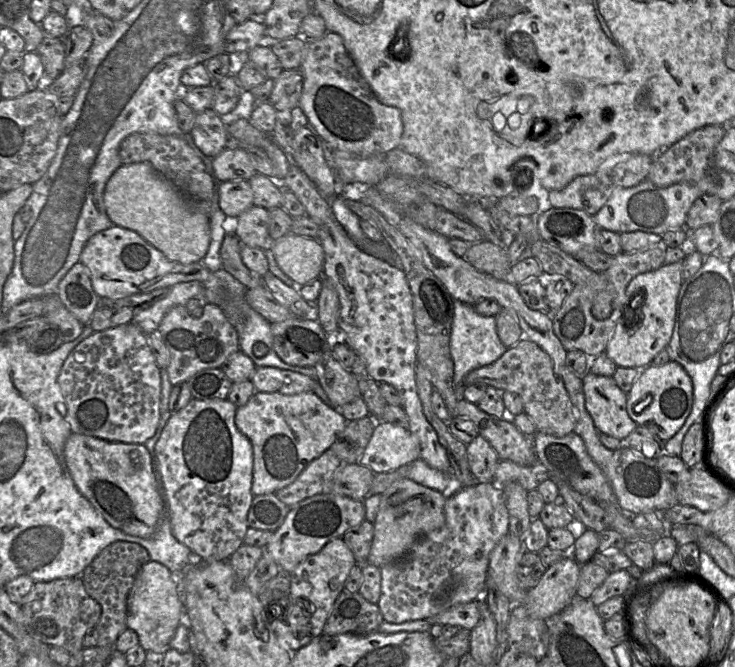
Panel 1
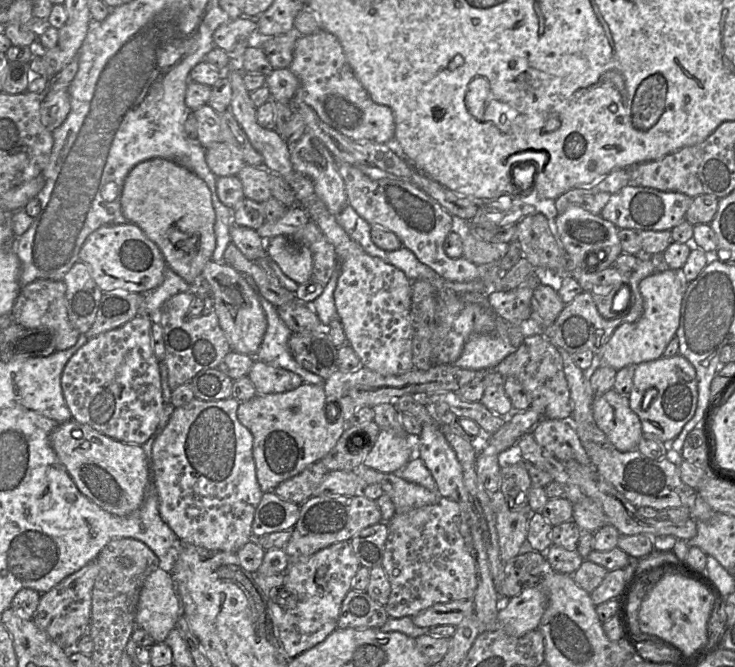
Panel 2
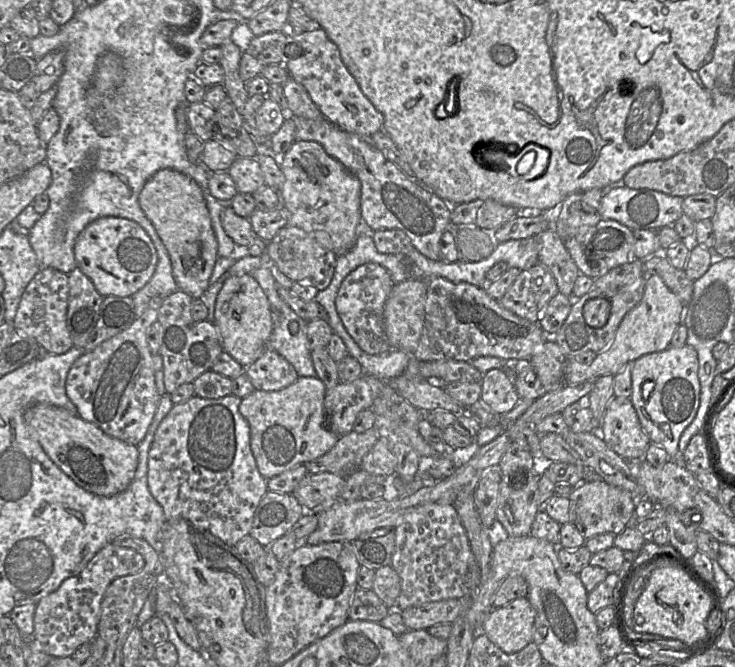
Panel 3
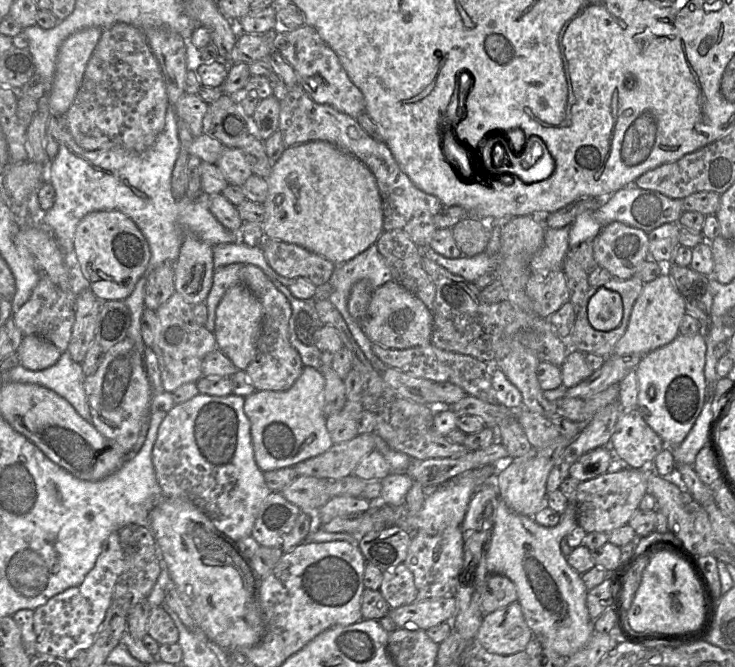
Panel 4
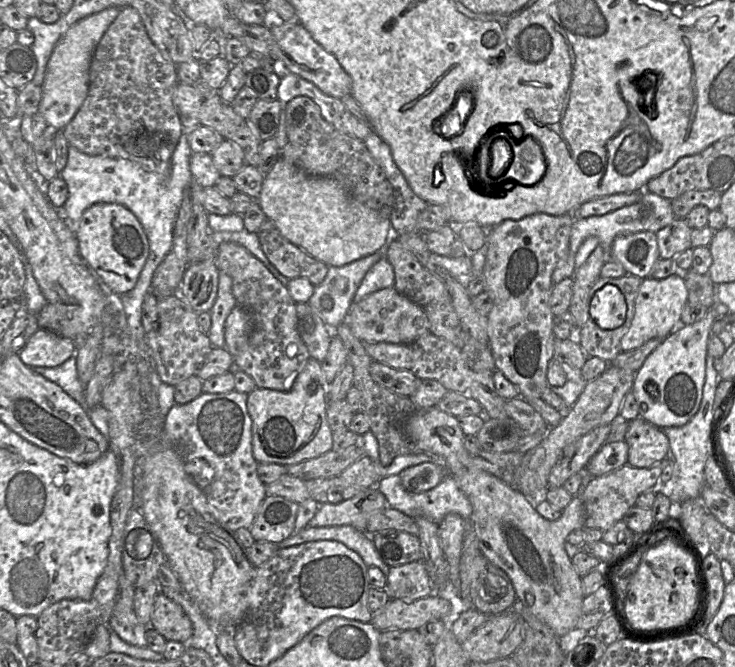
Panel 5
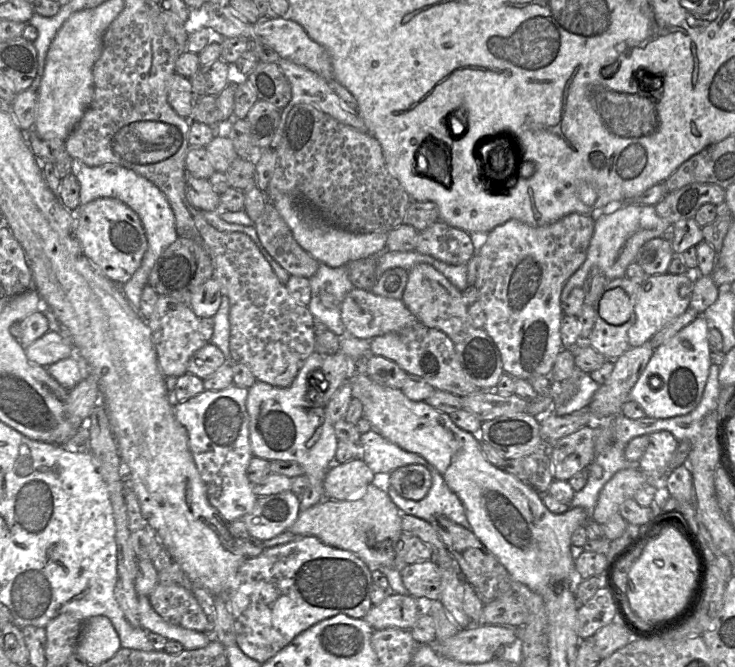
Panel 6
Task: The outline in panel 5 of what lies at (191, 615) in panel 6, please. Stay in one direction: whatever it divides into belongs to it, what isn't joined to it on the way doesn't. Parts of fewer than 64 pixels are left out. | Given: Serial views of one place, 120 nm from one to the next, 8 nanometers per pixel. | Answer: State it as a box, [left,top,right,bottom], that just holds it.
[149,591,193,643]

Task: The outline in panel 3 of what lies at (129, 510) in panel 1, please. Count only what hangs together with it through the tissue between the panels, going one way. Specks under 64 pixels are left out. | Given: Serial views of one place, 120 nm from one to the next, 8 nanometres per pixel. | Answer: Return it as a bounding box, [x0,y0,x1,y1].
[24,404,138,497]

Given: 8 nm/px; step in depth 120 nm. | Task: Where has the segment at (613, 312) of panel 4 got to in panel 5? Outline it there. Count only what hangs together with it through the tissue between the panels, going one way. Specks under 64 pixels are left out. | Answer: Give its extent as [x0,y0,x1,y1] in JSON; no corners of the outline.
[588,284,626,329]

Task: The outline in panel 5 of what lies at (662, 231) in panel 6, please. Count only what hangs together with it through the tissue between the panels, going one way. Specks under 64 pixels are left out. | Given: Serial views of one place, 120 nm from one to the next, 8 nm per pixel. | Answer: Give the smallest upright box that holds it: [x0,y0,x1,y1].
[552,191,675,284]

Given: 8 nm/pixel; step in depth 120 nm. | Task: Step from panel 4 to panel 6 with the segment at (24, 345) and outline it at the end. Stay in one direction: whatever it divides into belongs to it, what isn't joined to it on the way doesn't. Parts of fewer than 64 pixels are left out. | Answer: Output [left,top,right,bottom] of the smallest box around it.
[25,330,76,368]

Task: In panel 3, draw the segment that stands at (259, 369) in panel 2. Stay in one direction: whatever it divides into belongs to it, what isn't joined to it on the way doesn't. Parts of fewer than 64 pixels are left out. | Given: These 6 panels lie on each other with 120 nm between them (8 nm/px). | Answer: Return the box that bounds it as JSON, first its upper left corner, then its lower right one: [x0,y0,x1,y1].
[245,347,297,391]

